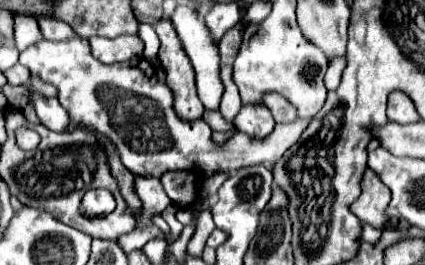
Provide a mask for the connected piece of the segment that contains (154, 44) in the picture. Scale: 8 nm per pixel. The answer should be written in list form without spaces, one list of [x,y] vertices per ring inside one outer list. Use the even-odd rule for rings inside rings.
[[[142,23],[139,25],[138,35],[144,42],[143,56],[156,56],[160,47],[160,41],[154,28]]]

